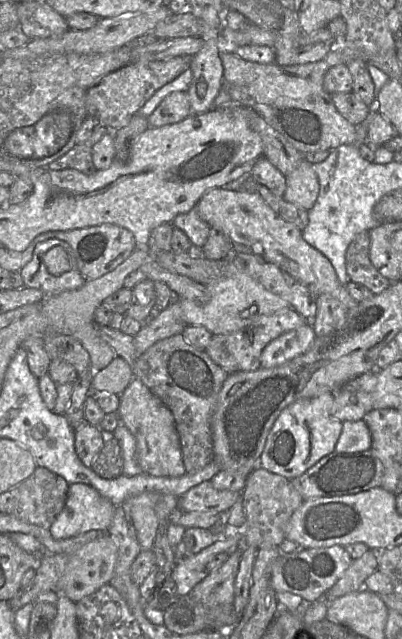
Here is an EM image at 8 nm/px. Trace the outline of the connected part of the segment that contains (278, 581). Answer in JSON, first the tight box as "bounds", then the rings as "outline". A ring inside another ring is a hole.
{"bounds":[270,546,353,602],"outline":[[[344,546],[303,549],[298,553],[281,554],[272,566],[270,582],[276,592],[290,592],[306,602],[315,602],[338,581],[353,559]]]}

